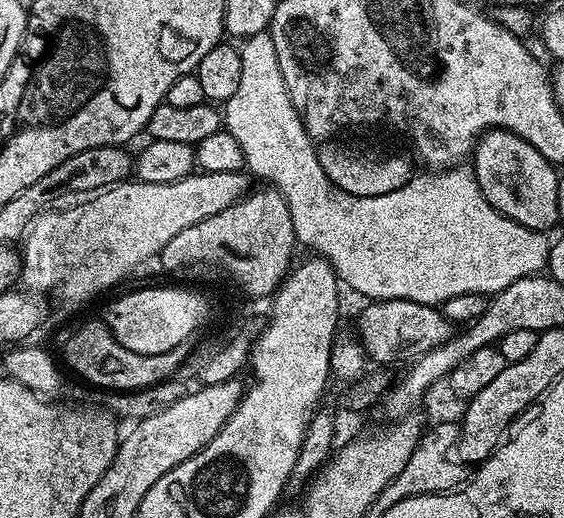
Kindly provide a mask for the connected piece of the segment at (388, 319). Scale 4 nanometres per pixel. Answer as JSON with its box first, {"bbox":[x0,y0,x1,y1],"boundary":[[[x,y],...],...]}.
{"bbox":[356,299,452,364],"boundary":[[[380,299],[365,304],[358,319],[356,334],[367,356],[378,363],[409,364],[424,353],[446,343],[452,336],[452,324],[437,306],[403,299]]]}

